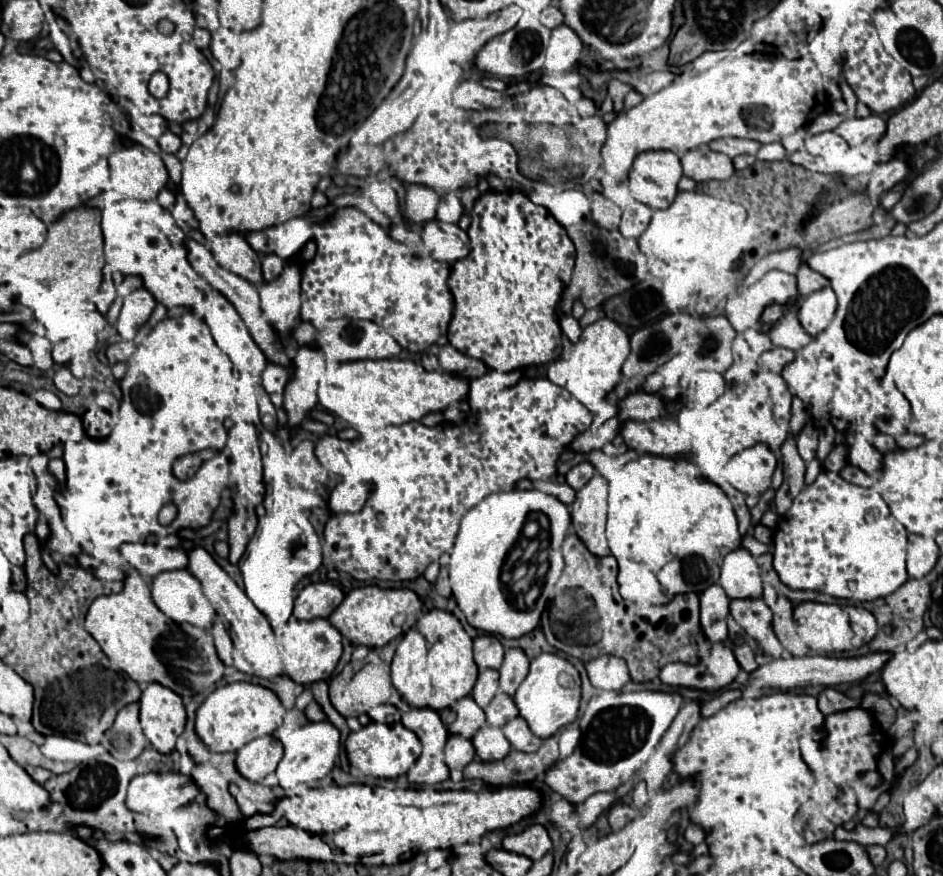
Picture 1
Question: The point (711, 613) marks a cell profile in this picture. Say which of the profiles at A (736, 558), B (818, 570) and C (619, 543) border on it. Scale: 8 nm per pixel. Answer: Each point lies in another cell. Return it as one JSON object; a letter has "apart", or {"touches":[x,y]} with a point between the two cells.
{"A":{"touches":[724,591]},"B":"apart","C":{"touches":[708,587]}}

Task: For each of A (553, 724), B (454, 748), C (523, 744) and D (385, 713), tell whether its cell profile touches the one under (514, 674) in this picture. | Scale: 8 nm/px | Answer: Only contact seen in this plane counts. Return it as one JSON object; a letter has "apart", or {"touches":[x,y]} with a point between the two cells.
{"A":{"touches":[524,678]},"B":"apart","C":"apart","D":"apart"}

